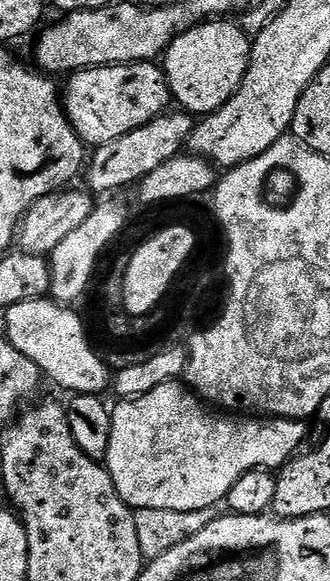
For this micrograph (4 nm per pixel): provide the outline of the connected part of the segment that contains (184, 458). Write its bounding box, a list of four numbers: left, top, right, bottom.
[106,380,310,511]

